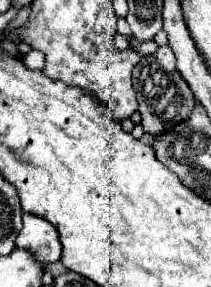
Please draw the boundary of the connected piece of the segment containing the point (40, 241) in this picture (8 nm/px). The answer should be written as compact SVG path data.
M24 213L24 227L16 239L16 247L22 247L40 263L56 263L62 253L58 231L46 219Z

